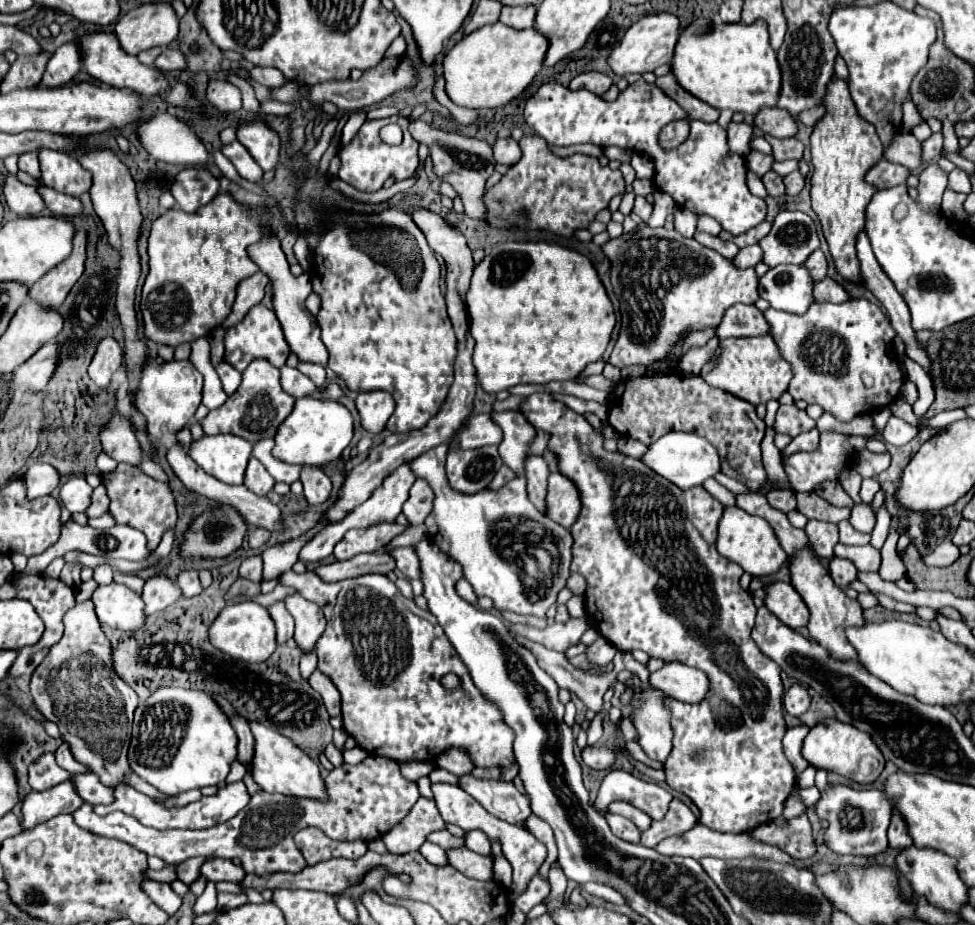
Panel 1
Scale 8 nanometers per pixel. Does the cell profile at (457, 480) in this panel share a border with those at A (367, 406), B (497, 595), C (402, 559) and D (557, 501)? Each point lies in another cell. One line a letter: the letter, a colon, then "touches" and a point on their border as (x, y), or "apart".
A: apart
B: touches (449, 482)
C: apart
D: apart

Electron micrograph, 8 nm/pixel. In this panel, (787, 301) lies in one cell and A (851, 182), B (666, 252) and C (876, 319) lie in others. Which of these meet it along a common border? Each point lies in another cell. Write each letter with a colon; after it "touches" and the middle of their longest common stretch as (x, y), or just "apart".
A: apart
B: touches (757, 288)
C: touches (790, 311)

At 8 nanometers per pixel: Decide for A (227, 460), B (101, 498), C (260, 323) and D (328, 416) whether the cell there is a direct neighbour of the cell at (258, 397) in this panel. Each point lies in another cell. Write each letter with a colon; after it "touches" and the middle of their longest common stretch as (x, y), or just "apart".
A: touches (231, 434)
B: apart
C: touches (263, 359)
D: touches (284, 419)

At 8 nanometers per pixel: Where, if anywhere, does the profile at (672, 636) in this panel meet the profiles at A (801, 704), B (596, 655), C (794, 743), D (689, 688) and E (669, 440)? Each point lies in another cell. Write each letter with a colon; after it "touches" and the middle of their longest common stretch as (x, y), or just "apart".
A: touches (782, 706)
B: touches (609, 641)
C: touches (786, 755)
D: touches (697, 669)
E: touches (665, 477)

